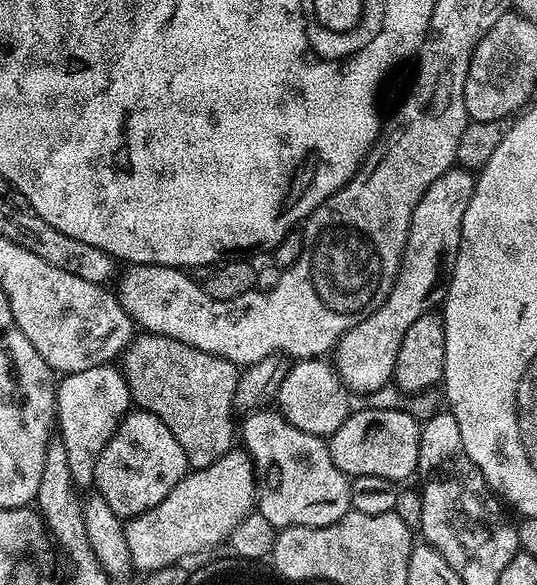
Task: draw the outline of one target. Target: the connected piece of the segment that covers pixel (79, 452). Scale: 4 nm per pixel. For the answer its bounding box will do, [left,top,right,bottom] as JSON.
[56,365,131,487]

